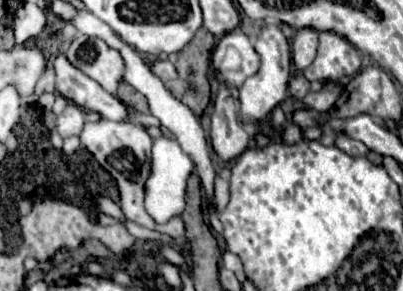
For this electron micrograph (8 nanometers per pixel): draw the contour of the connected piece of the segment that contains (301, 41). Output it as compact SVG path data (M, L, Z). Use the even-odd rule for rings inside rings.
M301 28L291 40L291 58L297 70L305 70L317 54L317 30Z

